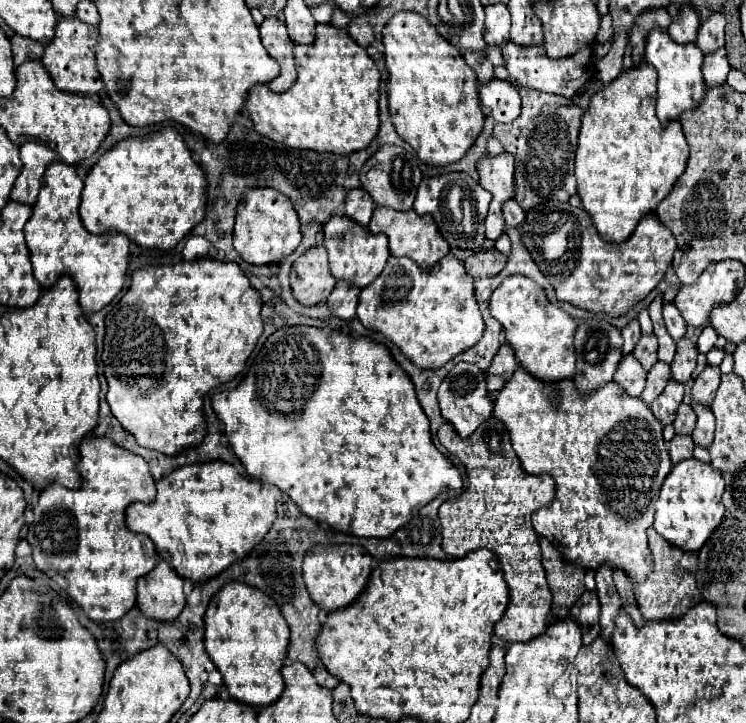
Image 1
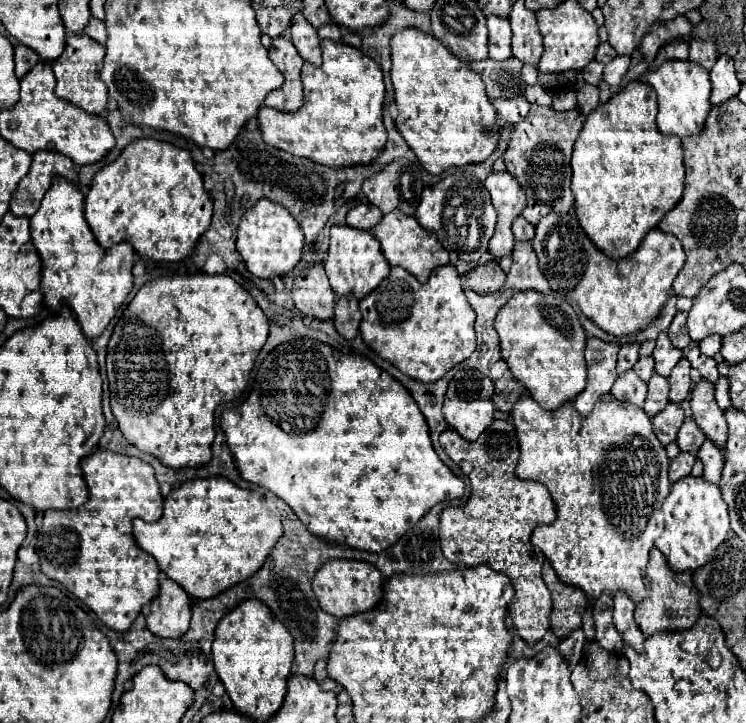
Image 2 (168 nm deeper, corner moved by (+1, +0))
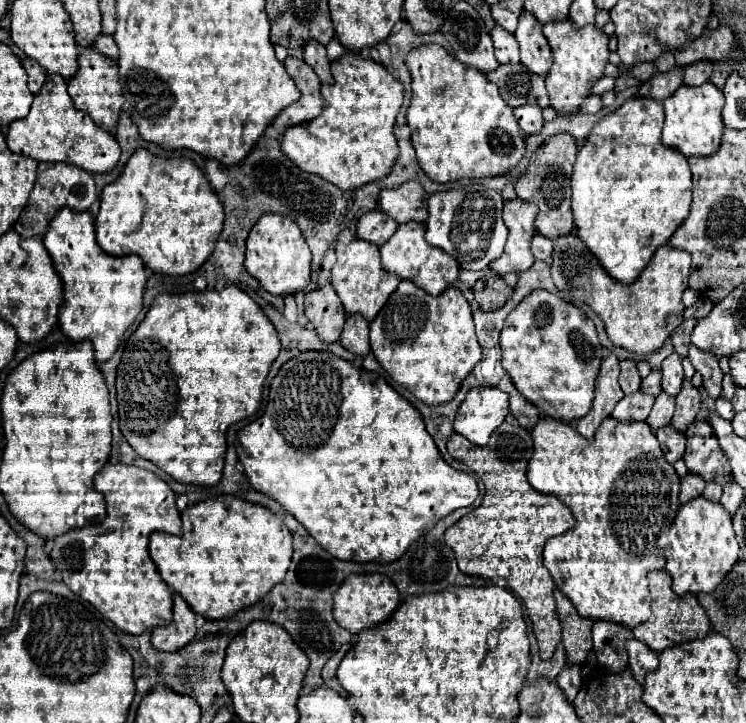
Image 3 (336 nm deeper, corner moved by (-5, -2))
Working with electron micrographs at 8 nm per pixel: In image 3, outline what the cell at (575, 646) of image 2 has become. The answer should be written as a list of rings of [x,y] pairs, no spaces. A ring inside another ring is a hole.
[[[566,665],[566,667],[560,671],[560,675],[556,677],[556,683],[558,683],[558,687],[562,689],[562,693],[566,695],[568,703],[572,703],[574,697],[576,697],[576,693],[580,691],[580,685],[582,685],[582,681],[580,681],[580,671],[582,671],[580,665]]]

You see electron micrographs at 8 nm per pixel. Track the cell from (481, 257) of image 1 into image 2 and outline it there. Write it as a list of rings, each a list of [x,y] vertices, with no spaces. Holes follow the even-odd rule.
[[[488,261],[484,265],[478,265],[474,269],[470,269],[464,275],[464,283],[478,291],[478,293],[490,293],[490,291],[498,291],[506,281],[506,273],[500,269],[498,261]]]

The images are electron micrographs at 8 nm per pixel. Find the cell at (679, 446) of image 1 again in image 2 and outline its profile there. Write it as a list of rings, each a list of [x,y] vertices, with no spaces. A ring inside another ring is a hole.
[[[680,451],[672,461],[670,461],[670,481],[678,481],[680,477],[690,475],[692,465],[694,465],[694,455],[690,451]]]

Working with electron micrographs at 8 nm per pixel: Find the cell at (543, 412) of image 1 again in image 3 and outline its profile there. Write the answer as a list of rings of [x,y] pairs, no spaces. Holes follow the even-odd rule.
[[[546,417],[542,423],[538,423],[538,427],[532,431],[532,439],[534,439],[534,455],[528,463],[528,481],[530,485],[540,491],[540,493],[548,493],[558,497],[576,517],[576,525],[574,529],[566,531],[564,535],[558,535],[554,539],[550,539],[544,547],[544,567],[550,571],[556,587],[572,601],[572,605],[578,609],[580,615],[584,615],[586,619],[592,621],[614,621],[618,625],[624,625],[628,629],[638,627],[640,623],[644,623],[650,617],[650,591],[648,591],[648,573],[654,569],[664,569],[666,559],[664,559],[664,547],[666,547],[666,539],[668,539],[668,529],[676,517],[676,511],[680,507],[678,503],[678,493],[680,493],[680,477],[676,475],[674,467],[670,463],[666,463],[666,459],[662,459],[662,451],[660,445],[652,433],[652,429],[646,423],[616,423],[616,419],[608,419],[602,423],[602,427],[598,429],[598,435],[594,441],[582,439],[578,435],[578,431],[574,431],[572,425],[556,421]]]

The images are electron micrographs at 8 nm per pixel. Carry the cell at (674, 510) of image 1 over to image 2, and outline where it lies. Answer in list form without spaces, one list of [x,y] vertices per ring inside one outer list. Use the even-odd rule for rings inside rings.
[[[682,477],[672,483],[658,517],[658,535],[654,545],[666,555],[674,571],[694,571],[708,563],[716,547],[728,537],[730,519],[720,489],[704,477]]]

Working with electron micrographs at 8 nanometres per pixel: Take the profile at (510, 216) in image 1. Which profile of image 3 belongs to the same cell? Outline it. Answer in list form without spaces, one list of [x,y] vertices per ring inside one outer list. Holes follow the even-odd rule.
[[[536,233],[532,239],[532,253],[534,253],[536,261],[544,261],[550,265],[552,263],[552,251],[554,251],[554,241]]]

